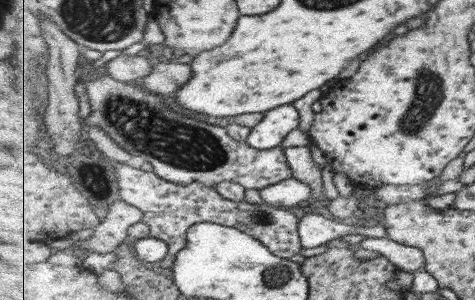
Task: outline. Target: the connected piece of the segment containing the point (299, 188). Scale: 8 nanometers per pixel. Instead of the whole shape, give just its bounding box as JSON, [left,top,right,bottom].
[259,178,312,208]

